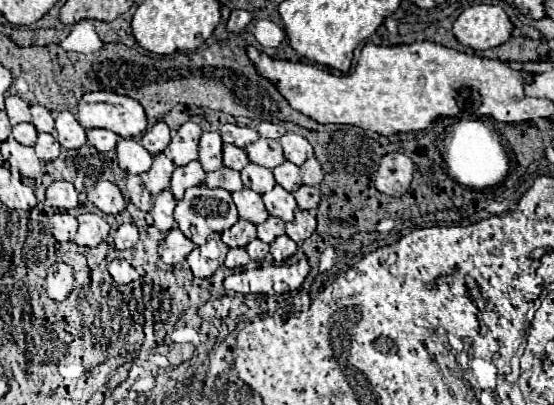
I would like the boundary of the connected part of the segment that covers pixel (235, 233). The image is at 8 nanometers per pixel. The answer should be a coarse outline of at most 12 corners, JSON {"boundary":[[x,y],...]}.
{"boundary":[[238,219],[222,233],[228,247],[246,247],[256,239],[256,225]]}

